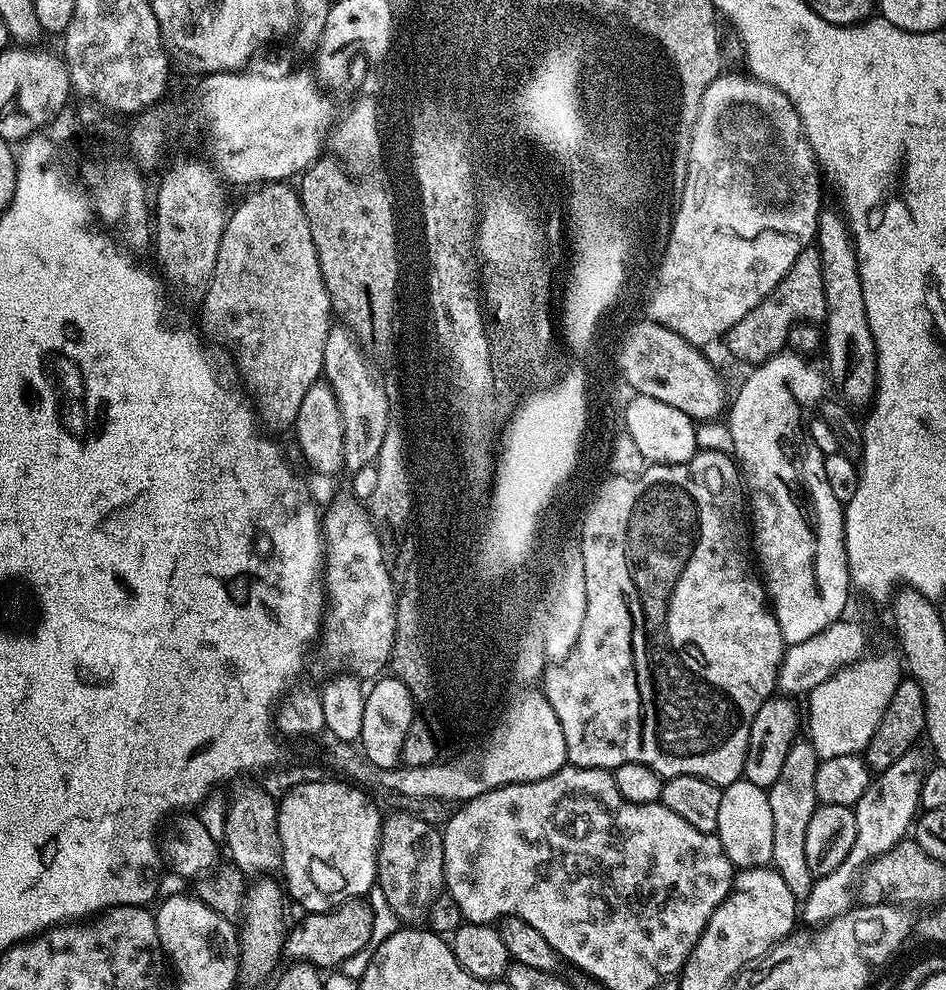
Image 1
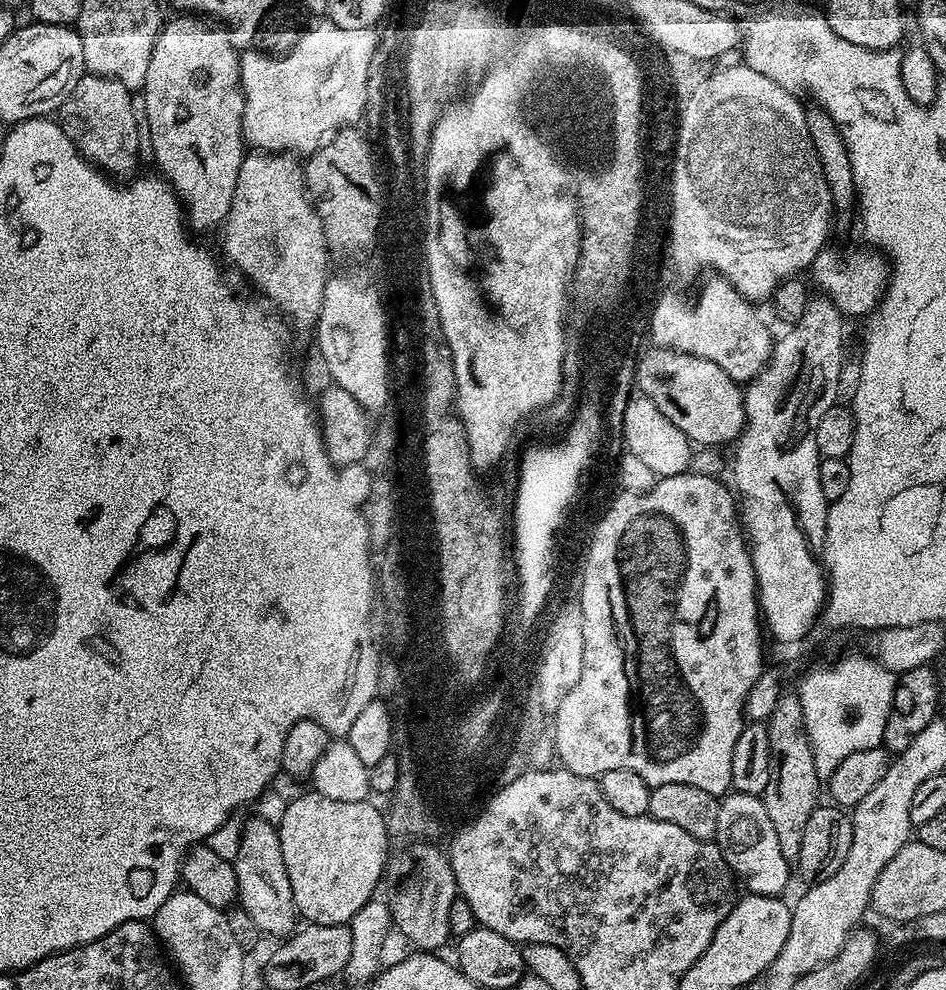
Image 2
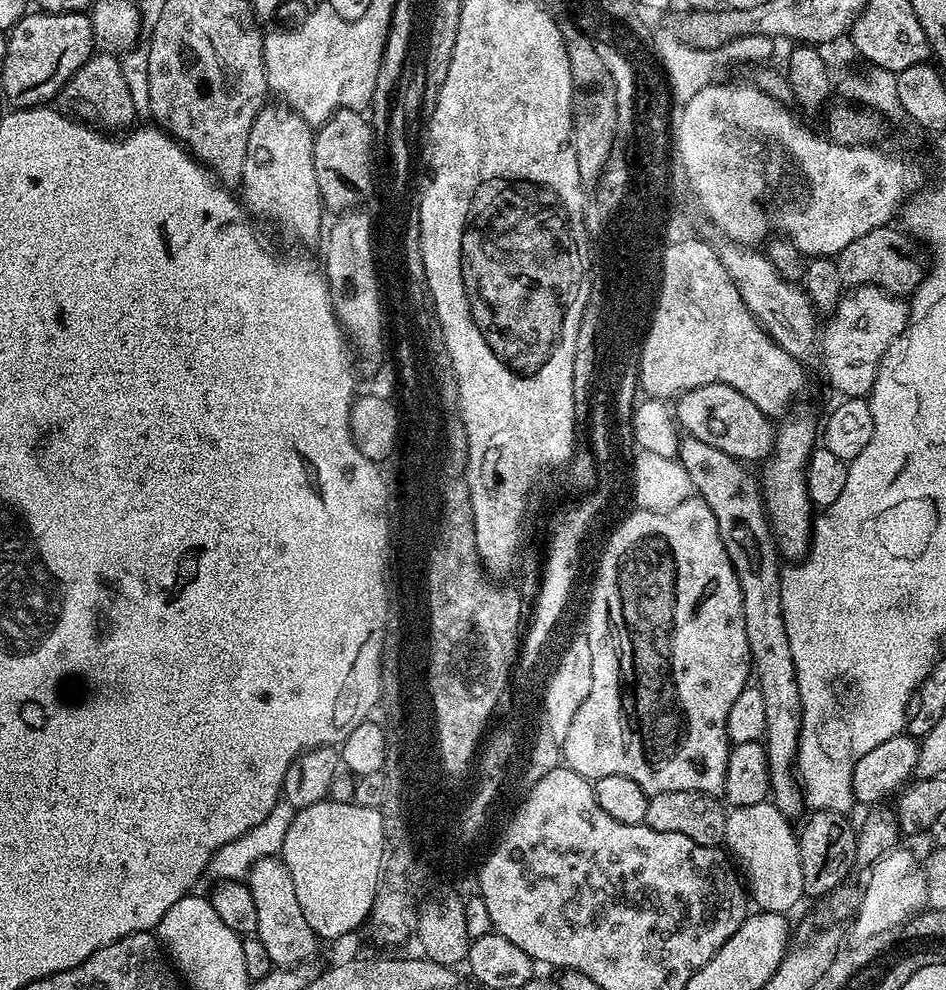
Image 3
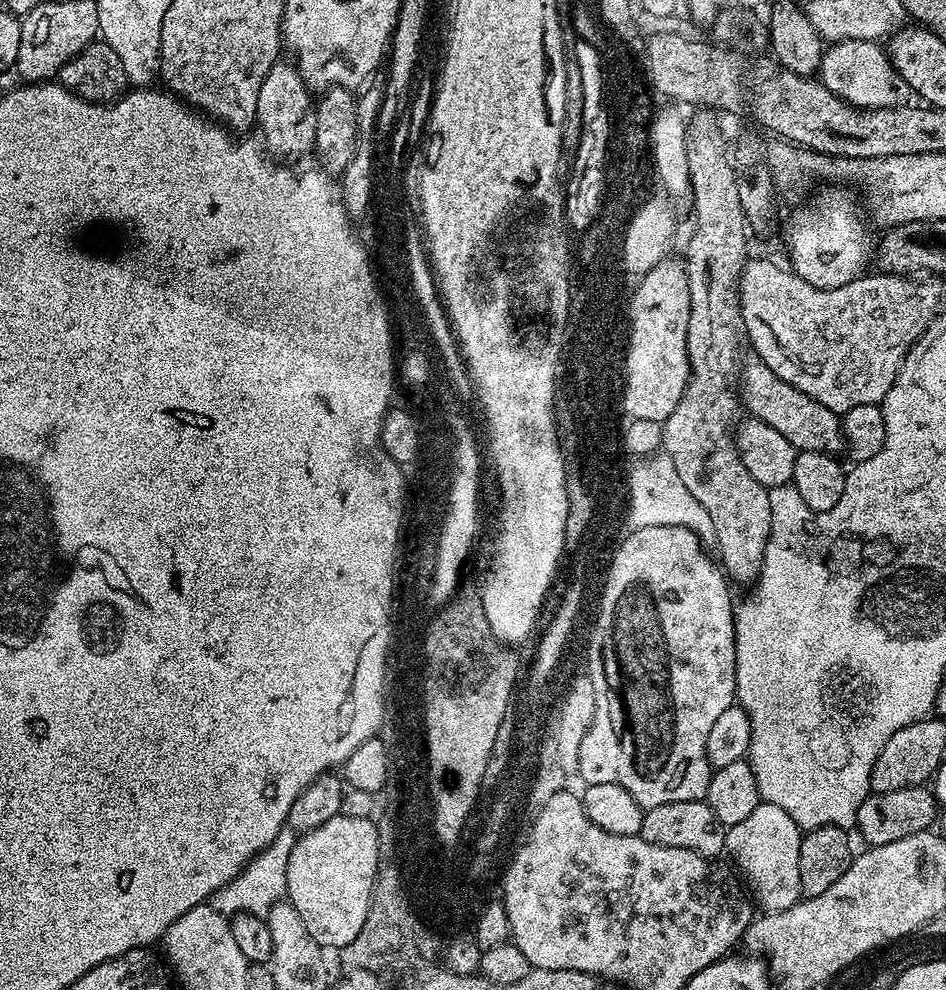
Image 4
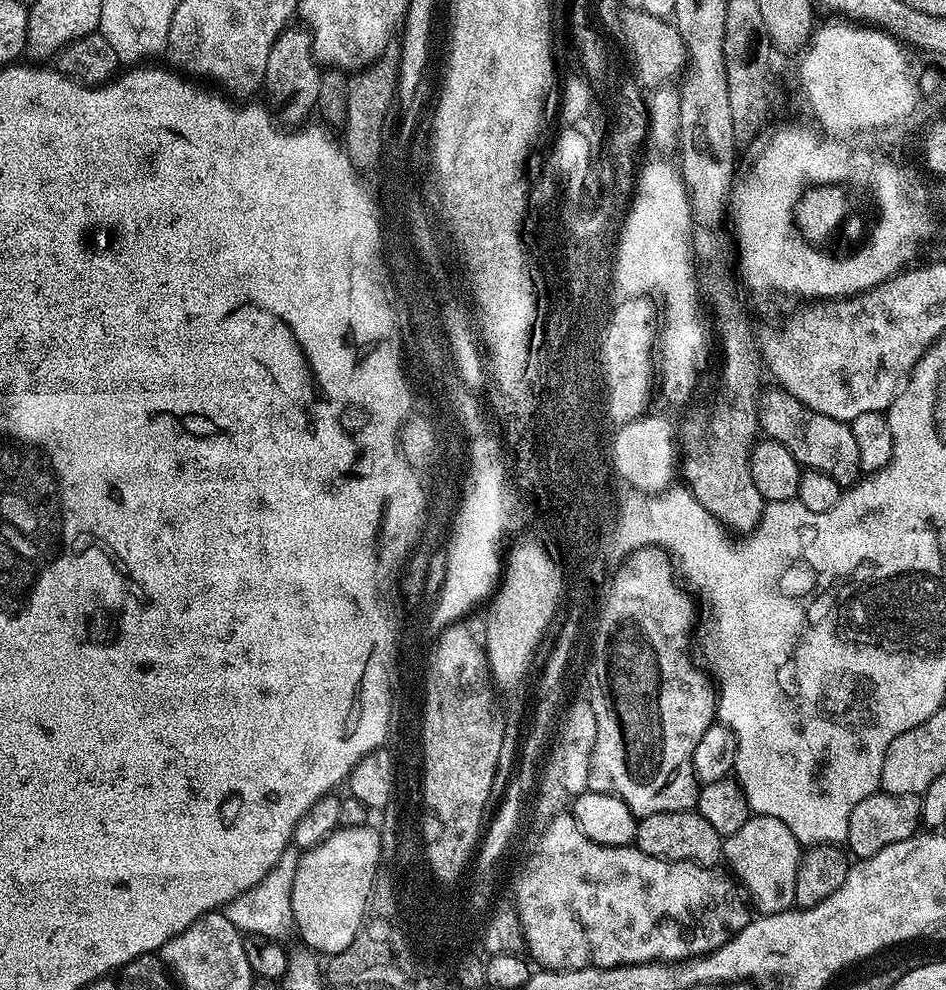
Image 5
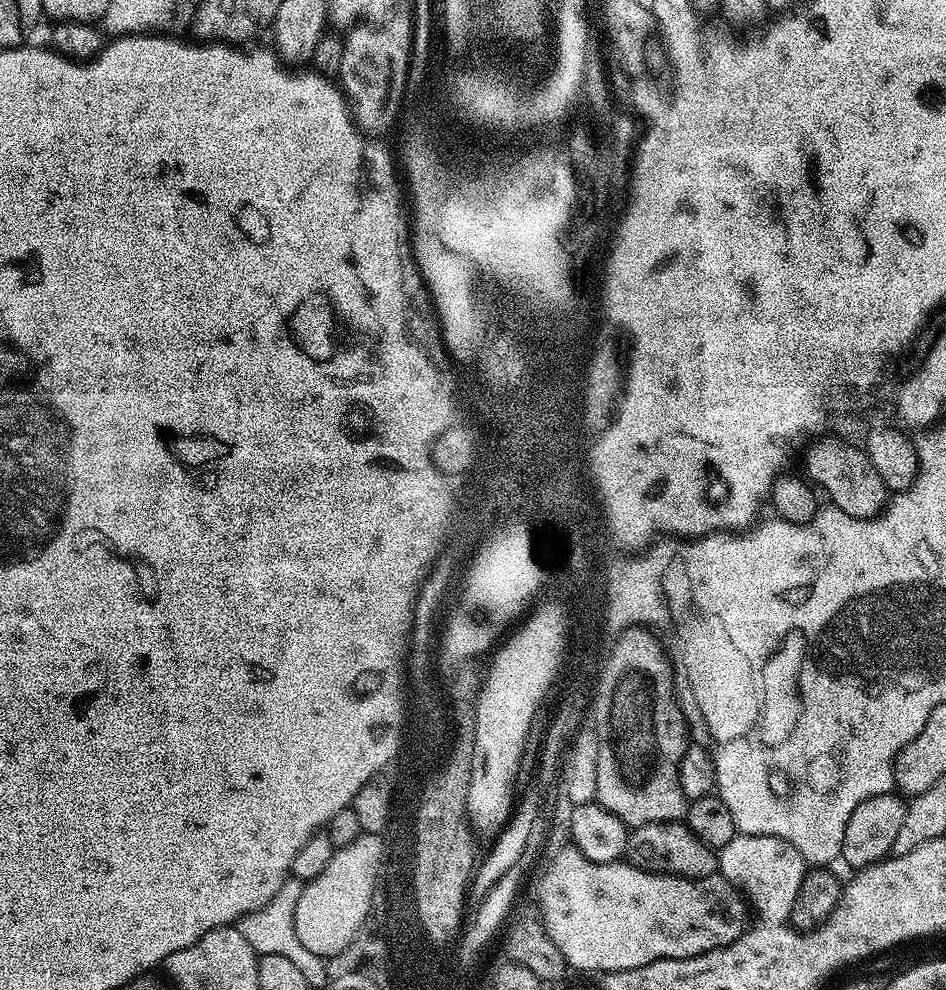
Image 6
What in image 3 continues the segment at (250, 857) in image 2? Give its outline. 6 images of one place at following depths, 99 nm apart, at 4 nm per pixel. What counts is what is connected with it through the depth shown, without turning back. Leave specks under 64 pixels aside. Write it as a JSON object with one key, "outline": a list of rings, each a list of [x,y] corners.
{"outline":[[[279,855],[263,857],[254,862],[249,869],[246,883],[250,894],[254,894],[254,911],[258,913],[258,926],[255,936],[266,946],[273,965],[281,968],[294,968],[311,961],[316,952],[318,937],[310,930],[310,922],[302,915],[302,906],[298,906],[298,894],[294,890],[294,878]]]}

